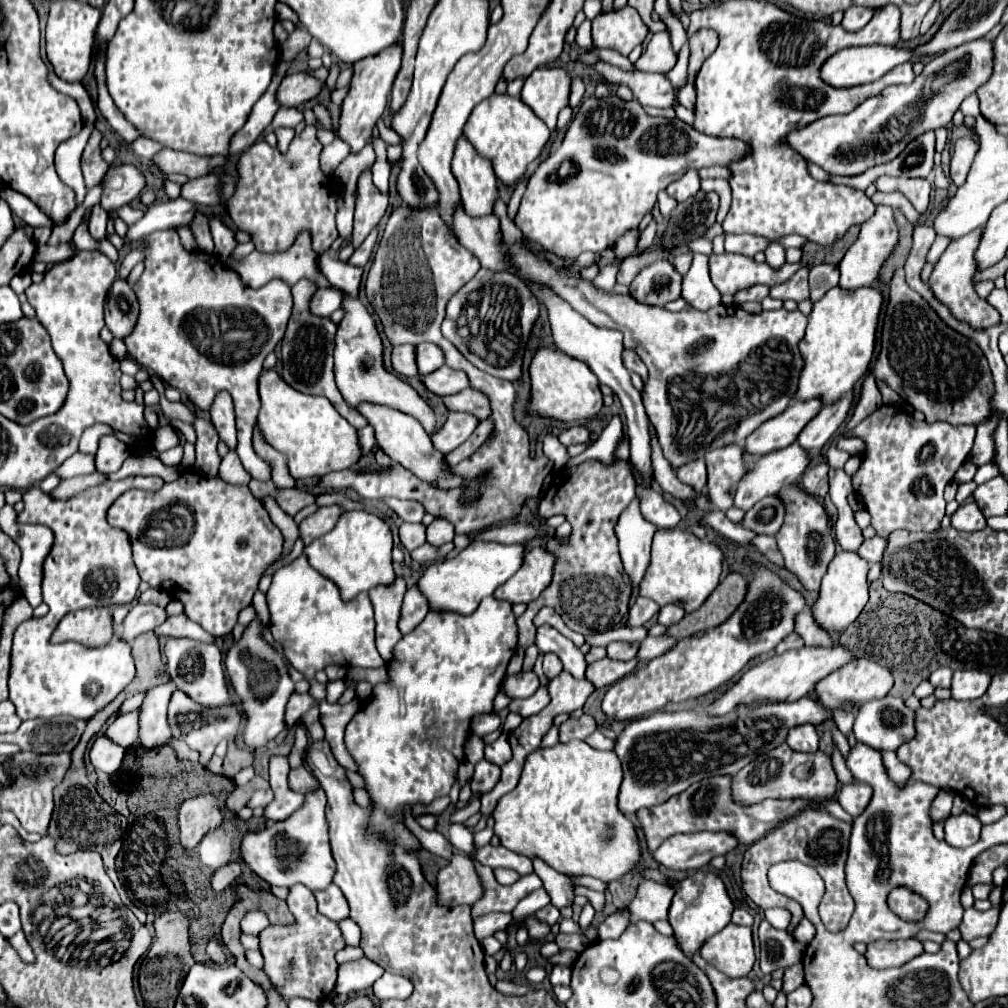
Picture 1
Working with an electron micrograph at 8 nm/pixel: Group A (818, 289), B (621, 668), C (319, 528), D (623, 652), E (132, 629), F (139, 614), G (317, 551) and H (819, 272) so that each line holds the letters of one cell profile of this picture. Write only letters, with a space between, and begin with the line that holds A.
A H
B
C
D
E F
G

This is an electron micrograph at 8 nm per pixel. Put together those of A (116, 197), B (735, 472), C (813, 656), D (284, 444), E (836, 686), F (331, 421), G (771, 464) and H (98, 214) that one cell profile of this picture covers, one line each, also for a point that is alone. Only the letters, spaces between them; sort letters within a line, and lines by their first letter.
A
B
C
D F
E
G
H

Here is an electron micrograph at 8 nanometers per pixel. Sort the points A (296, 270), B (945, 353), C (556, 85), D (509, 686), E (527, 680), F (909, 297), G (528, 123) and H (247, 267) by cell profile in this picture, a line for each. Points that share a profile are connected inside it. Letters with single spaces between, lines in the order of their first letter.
A H
B F
C
D E
G

